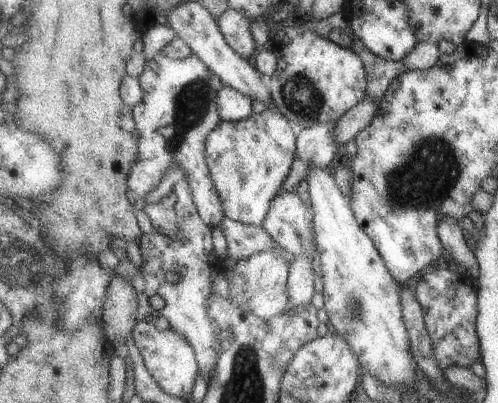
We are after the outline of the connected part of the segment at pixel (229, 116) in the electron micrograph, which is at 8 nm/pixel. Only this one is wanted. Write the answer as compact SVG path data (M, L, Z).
M226 86L219 90L214 107L219 110L222 121L238 122L254 114L253 102L249 96Z

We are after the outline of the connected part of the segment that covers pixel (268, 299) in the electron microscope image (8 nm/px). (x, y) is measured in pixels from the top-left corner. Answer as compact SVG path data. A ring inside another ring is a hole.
M281 247L271 248L252 258L241 260L234 268L233 276L228 280L232 302L243 311L251 312L268 321L288 311L291 300L289 292L291 264L281 256L281 250Z

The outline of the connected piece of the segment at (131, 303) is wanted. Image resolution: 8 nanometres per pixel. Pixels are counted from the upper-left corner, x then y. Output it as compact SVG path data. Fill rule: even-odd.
M113 275L110 288L107 288L107 306L103 321L105 334L111 344L127 344L125 334L135 329L135 314L138 312L137 292L127 278Z

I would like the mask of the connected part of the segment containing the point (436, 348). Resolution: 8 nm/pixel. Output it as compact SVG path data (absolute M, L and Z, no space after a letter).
M452 266L443 270L424 272L416 288L416 296L422 305L425 322L431 344L433 358L439 362L441 369L450 366L470 369L479 358L482 358L479 336L477 332L477 314L479 314L479 298L475 280L454 271Z

